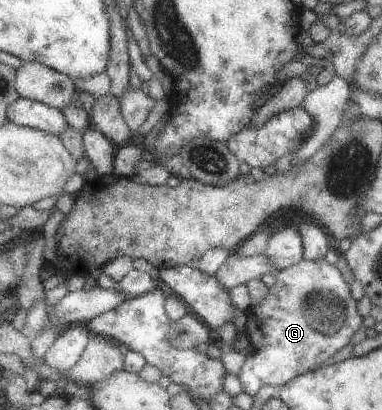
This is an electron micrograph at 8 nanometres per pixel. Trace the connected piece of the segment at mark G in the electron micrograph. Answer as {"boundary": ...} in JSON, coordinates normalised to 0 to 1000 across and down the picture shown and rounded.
{"boundary":[[[785,632],[772,646],[720,663],[717,693],[696,705],[696,724],[681,739],[652,744],[641,759],[644,817],[649,832],[665,841],[670,863],[686,851],[717,851],[723,876],[738,876],[743,861],[743,915],[723,915],[723,939],[751,934],[783,912],[806,907],[819,895],[848,885],[859,871],[874,866],[916,834],[916,824],[948,795],[948,771],[932,759],[935,732],[916,724],[916,695],[901,688],[880,646],[864,646],[848,632],[804,637]]]}

